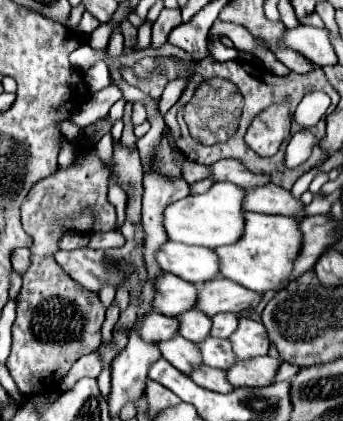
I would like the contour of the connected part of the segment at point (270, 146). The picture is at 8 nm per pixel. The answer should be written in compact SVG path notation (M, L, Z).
M272 104L249 126L245 134L245 142L259 156L273 156L281 142L289 136L291 114L289 104Z

